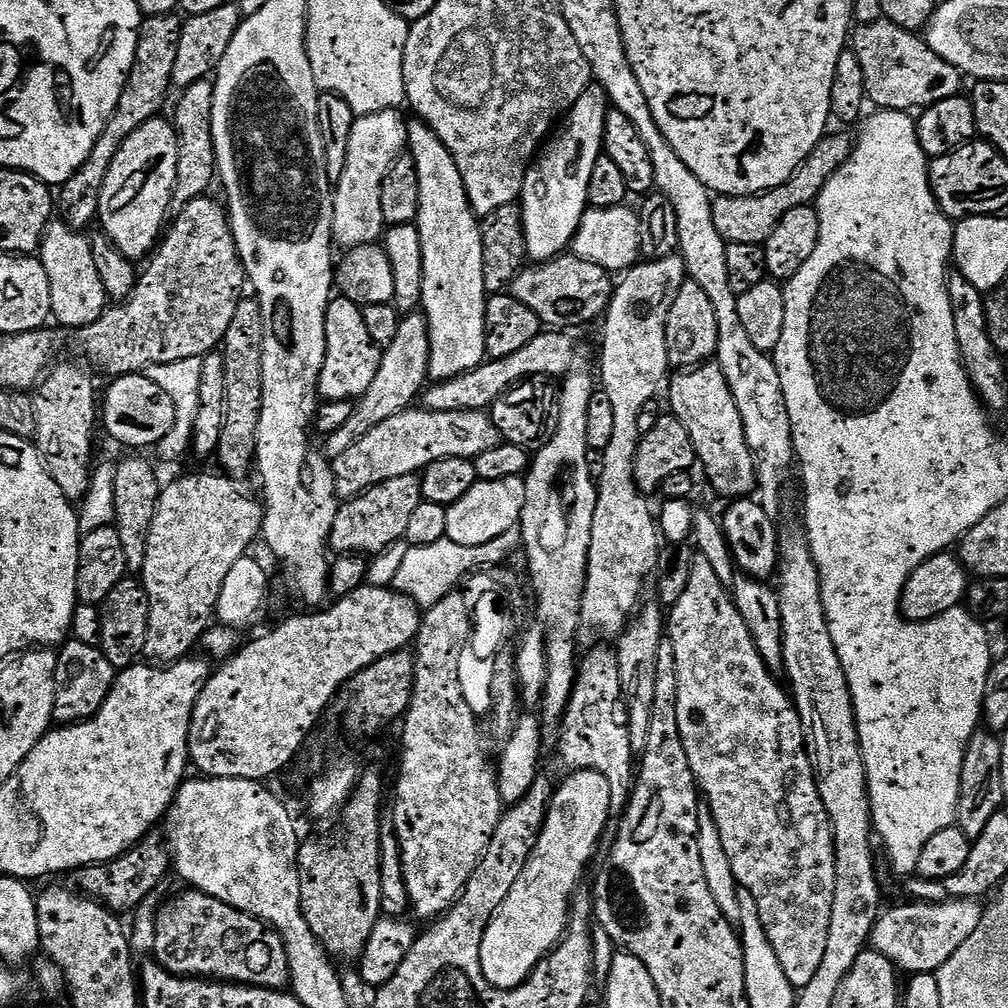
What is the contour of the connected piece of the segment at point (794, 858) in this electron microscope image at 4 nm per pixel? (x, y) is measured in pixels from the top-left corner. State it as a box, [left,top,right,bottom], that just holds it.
[666,555,836,990]

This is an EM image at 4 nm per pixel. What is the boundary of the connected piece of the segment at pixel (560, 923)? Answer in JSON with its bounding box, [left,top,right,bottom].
[480,770,612,988]

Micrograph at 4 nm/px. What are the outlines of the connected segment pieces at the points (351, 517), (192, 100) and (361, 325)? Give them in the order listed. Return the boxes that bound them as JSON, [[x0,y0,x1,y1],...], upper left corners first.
[[330,475,422,554],[175,79,217,202],[318,295,382,401]]

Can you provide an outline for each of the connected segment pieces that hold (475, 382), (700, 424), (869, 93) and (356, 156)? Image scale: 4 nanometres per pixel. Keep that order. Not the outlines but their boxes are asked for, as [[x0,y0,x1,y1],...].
[[422,330,573,412],[666,362,756,498],[850,18,962,112],[332,111,408,250]]

